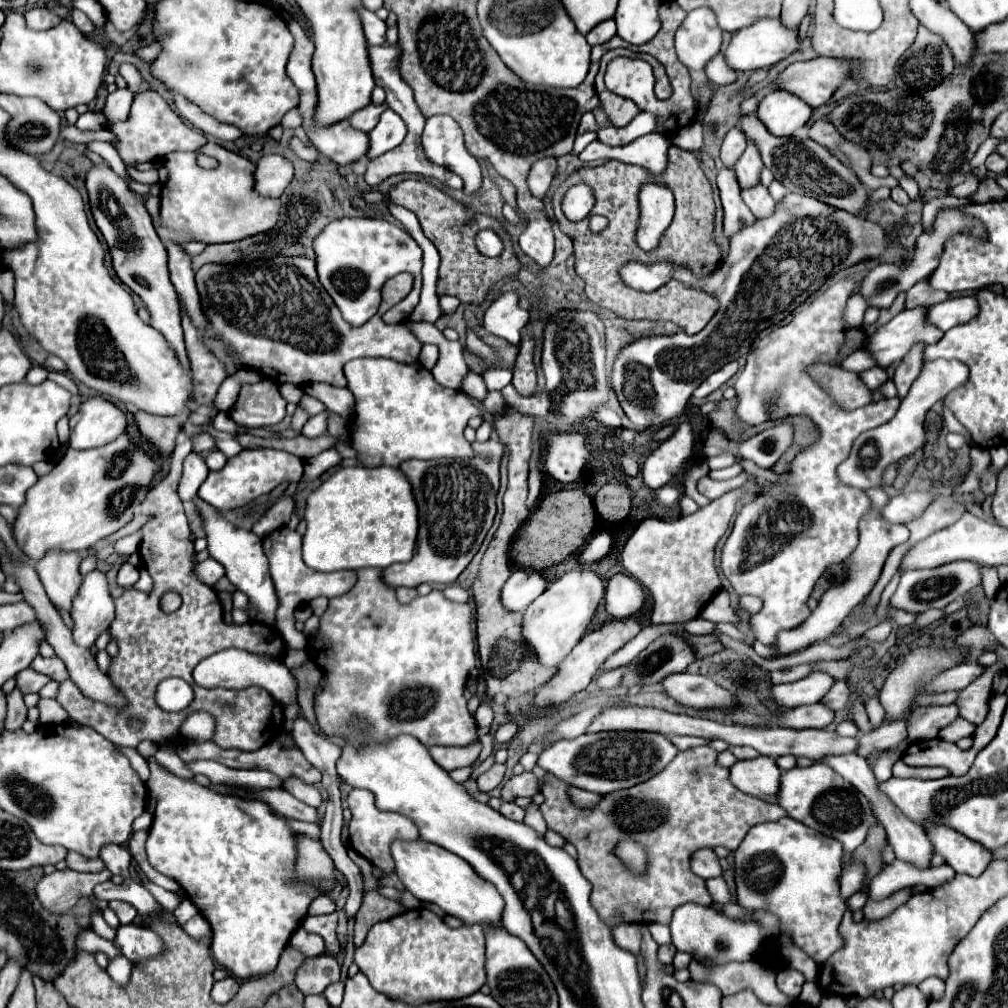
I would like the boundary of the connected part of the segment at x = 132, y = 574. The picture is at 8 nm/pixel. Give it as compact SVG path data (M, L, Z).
M125 562L125 564L119 568L117 584L127 588L127 586L133 586L137 580L139 580L139 568L133 566L133 564L129 564L129 562Z

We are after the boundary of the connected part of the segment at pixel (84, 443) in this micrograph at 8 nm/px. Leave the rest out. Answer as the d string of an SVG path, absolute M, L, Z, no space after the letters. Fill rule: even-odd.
M89 398L81 404L79 412L71 418L71 440L73 450L101 448L113 442L125 432L127 418L123 412L107 402L105 398Z

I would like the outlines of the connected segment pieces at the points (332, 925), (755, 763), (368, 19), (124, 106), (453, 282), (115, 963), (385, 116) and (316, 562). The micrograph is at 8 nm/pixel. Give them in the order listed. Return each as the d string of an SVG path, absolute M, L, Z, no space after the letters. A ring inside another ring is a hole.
M337 912L325 914L325 916L307 916L303 920L303 928L307 932L315 932L325 940L325 952L327 954L337 954L339 952L339 940L337 940Z
M759 756L753 760L739 760L729 768L729 772L733 786L737 786L741 792L775 802L781 770L773 758Z
M359 6L355 12L357 12L359 18L361 18L361 26L363 26L363 34L365 34L367 42L373 44L373 46L381 46L381 44L385 42L385 32L387 32L385 22L379 20L373 12L369 12L369 10L363 8L363 6Z
M127 88L109 94L107 102L105 102L105 108L103 108L103 114L105 114L107 122L113 122L113 124L123 122L129 116L131 100L133 100L133 92L127 90Z
M405 180L405 182L395 184L389 192L389 200L393 204L401 204L401 206L409 208L411 212L415 212L415 216L423 228L423 234L437 246L437 250L441 254L437 296L449 294L449 296L459 298L463 304L481 304L489 286L493 286L505 274L513 274L519 270L519 260L513 254L511 238L495 218L477 214L475 222L467 224L469 214L459 202L455 202L453 198L443 194L435 186L431 186L427 182L419 182L419 180ZM487 228L491 228L503 240L503 252L495 258L483 256L475 246L477 232L487 230Z
M115 956L107 964L107 972L109 972L111 978L115 978L115 982L127 984L127 978L129 978L129 972L131 972L131 962L125 956Z
M385 110L377 124L377 132L369 132L369 138L371 138L369 158L381 156L383 152L399 146L405 134L407 134L405 122L393 110Z
M351 466L339 468L307 498L305 508L307 532L303 536L303 560L317 572L387 568L395 562L409 562L417 542L417 504L411 494L411 484L399 468Z

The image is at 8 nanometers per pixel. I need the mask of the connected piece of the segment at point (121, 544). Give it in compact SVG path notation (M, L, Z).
M135 532L131 536L125 536L125 538L115 542L115 552L123 554L123 556L129 556L129 554L139 550L139 542L141 542L141 534L139 532Z

